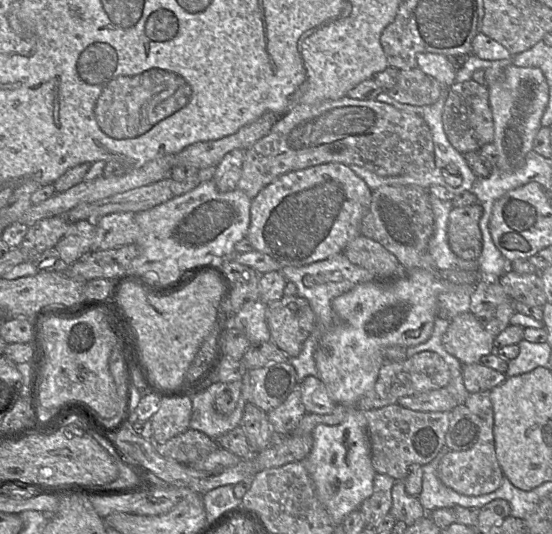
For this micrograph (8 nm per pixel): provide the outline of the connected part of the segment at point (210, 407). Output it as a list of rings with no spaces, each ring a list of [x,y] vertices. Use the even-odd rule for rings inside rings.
[[[215,382],[215,383],[212,383],[211,385],[209,385],[208,388],[206,388],[201,393],[196,394],[196,395],[191,397],[192,398],[192,414],[191,414],[190,424],[189,424],[190,429],[198,430],[198,431],[206,434],[207,436],[209,436],[211,439],[217,440],[220,436],[222,436],[225,433],[231,431],[232,429],[236,428],[237,426],[240,426],[241,419],[242,419],[242,416],[243,416],[243,413],[244,413],[244,408],[245,408],[245,405],[247,403],[245,398],[242,395],[242,390],[241,390],[241,395],[240,395],[240,397],[237,401],[235,409],[229,415],[219,414],[215,410],[214,404],[215,404],[216,397],[220,393],[222,393],[223,391],[226,391],[226,389],[227,389],[227,383]]]

